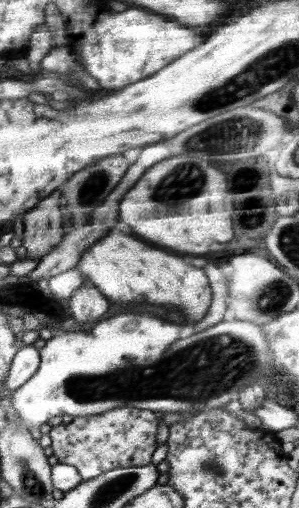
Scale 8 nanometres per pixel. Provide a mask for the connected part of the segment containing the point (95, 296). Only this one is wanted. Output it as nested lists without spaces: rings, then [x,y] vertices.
[[[91,281],[82,284],[75,295],[70,297],[69,307],[73,319],[86,323],[97,322],[105,317],[103,313],[109,309],[109,299]]]

